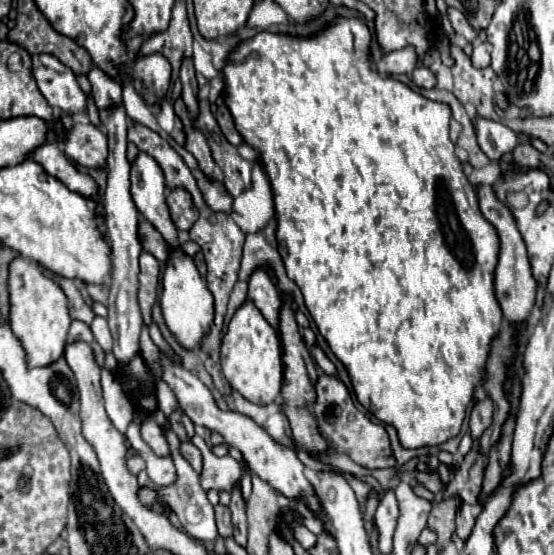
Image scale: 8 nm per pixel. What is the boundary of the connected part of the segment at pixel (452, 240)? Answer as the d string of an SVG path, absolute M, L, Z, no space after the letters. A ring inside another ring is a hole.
M336 17L314 37L292 37L262 31L252 39L242 41L228 55L228 63L222 69L226 83L222 97L234 117L238 133L244 137L246 145L258 151L262 167L270 179L278 219L278 251L288 277L300 287L300 291L304 291L306 307L316 321L318 331L328 341L332 353L346 365L360 405L364 405L380 421L394 425L404 447L416 449L424 445L440 445L458 435L464 411L474 395L474 385L484 377L490 341L502 323L502 313L494 295L494 267L498 261L500 241L496 229L482 217L476 189L466 179L462 163L454 155L454 143L448 137L448 121L452 115L450 107L422 97L402 81L380 77L370 63L370 41L370 29L356 17Z

